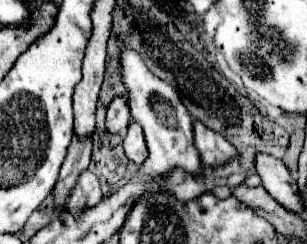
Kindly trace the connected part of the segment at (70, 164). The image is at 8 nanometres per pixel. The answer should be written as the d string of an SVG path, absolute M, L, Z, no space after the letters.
M78 135L72 137L72 143L68 147L68 155L64 159L64 165L60 169L60 179L54 187L54 203L58 209L66 211L66 197L74 189L80 173L88 169L90 163L90 151L92 151L92 139L78 139Z

